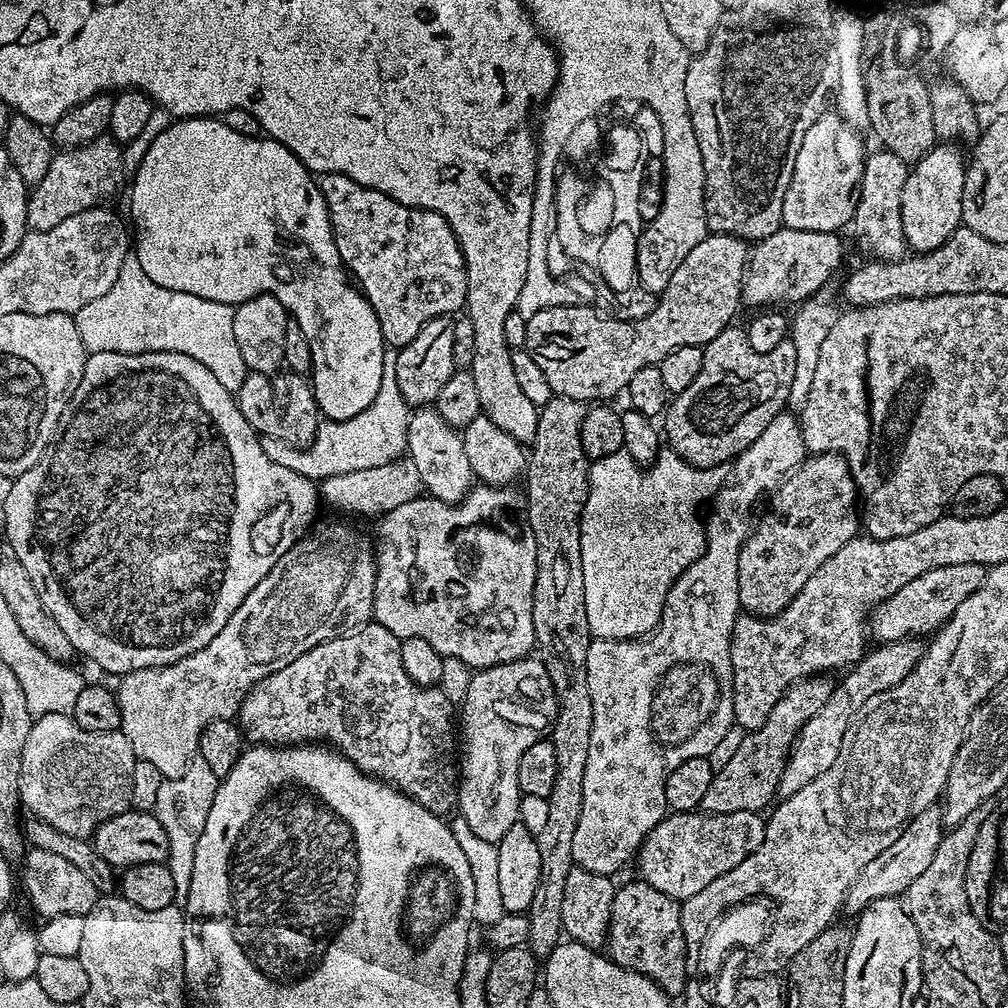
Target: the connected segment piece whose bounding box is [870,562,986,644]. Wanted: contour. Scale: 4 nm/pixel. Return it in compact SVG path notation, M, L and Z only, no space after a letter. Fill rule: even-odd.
M962 562L962 566L938 566L918 574L914 582L906 582L898 594L892 594L884 603L872 609L870 617L870 636L873 641L893 644L896 640L924 638L944 627L945 622L982 586L986 568L983 564Z

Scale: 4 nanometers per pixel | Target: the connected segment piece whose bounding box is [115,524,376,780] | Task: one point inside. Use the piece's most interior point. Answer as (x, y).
(324, 585)

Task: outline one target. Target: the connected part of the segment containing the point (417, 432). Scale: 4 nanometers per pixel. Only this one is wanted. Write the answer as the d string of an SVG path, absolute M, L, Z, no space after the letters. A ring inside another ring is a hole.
M420 406L408 418L407 459L418 466L423 491L447 504L459 504L474 484L470 461L466 459L464 437L436 413L435 407Z

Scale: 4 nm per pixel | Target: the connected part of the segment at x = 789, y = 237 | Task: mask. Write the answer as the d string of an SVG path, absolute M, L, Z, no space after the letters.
M782 226L770 234L770 238L759 241L748 258L748 271L742 286L743 303L758 308L754 310L764 310L769 306L780 306L783 300L796 306L817 295L844 260L840 238L835 232L802 232Z

